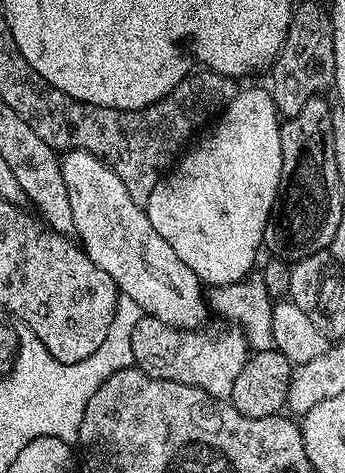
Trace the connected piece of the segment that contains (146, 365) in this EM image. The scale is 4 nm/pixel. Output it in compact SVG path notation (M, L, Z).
M142 315L130 339L135 368L141 369L154 379L166 379L198 387L211 397L231 398L234 379L238 379L242 367L248 362L250 342L237 325L229 324L224 328L228 329L216 329L213 333L207 333L204 327L182 329Z

